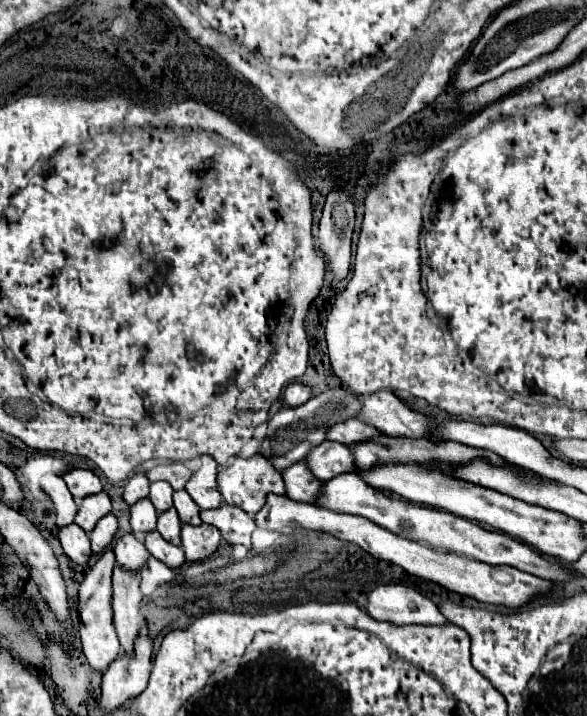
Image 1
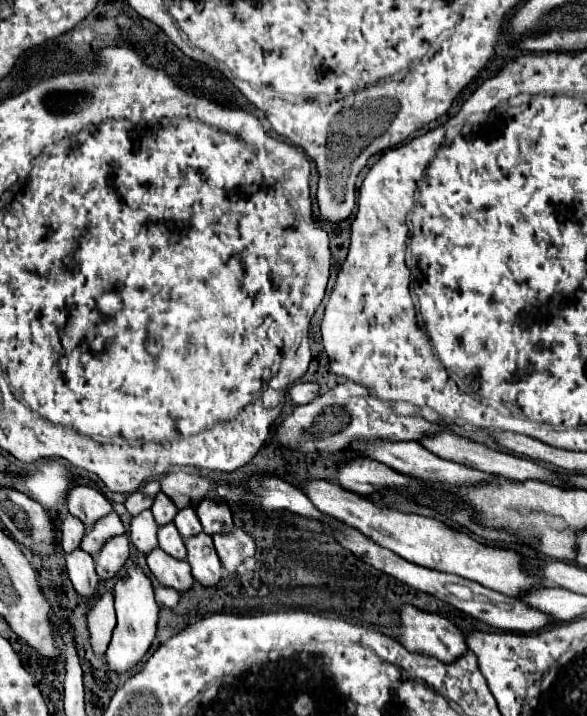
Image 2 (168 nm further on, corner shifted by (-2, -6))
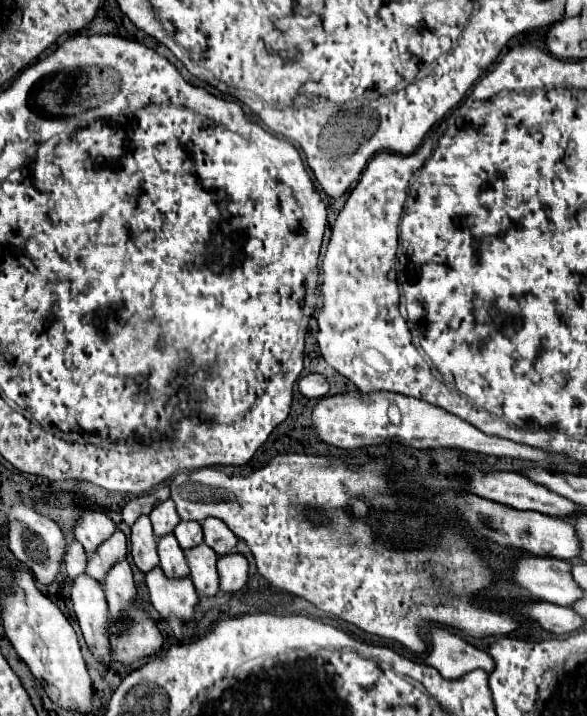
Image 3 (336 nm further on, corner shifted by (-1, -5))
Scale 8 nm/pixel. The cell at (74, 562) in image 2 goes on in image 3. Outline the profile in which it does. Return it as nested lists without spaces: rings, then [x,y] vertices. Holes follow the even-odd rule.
[[[81,573],[71,581],[71,601],[89,649],[101,655],[103,661],[111,661],[109,639],[105,637],[109,611],[103,595],[103,585],[87,573]]]

